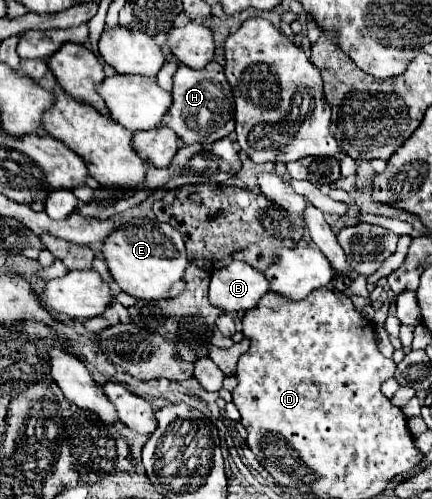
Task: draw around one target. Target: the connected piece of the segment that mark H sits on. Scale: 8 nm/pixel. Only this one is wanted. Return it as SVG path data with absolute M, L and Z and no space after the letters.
M211 61L209 65L197 71L185 65L179 65L177 73L173 75L173 103L171 103L171 109L163 115L161 123L173 129L185 145L193 145L193 143L207 145L233 133L235 103L233 103L231 87L223 73L223 65L219 65L217 61Z

